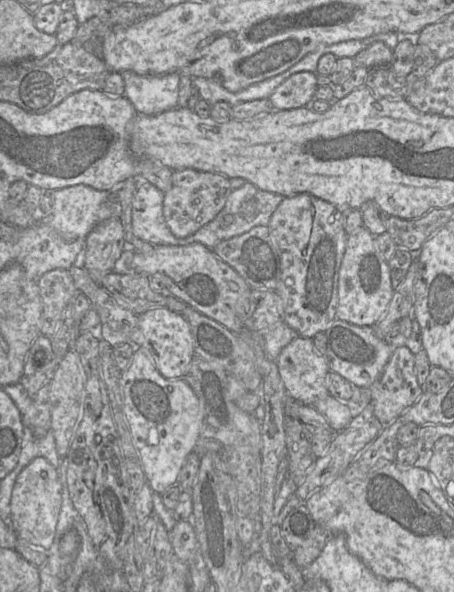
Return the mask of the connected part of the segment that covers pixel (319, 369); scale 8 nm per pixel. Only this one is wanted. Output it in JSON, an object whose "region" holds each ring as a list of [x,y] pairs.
{"region":[[[298,336],[293,339],[281,350],[276,364],[287,393],[295,401],[313,406],[329,395],[326,387],[326,376],[330,368],[326,357],[316,351],[313,338]]]}

